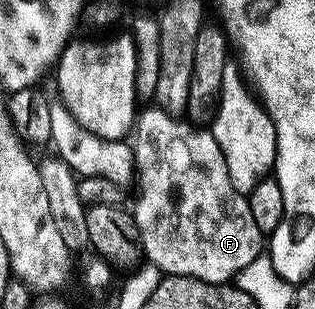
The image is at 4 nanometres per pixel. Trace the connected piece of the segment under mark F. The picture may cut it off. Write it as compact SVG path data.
M157 107L145 109L148 110L137 118L136 139L132 143L140 185L142 181L140 197L132 212L141 232L143 256L164 275L195 277L216 286L229 282L264 249L264 234L252 219L247 194L232 187L232 179L228 179L228 163L224 163L224 155L213 132L193 129L186 119L169 117Z

